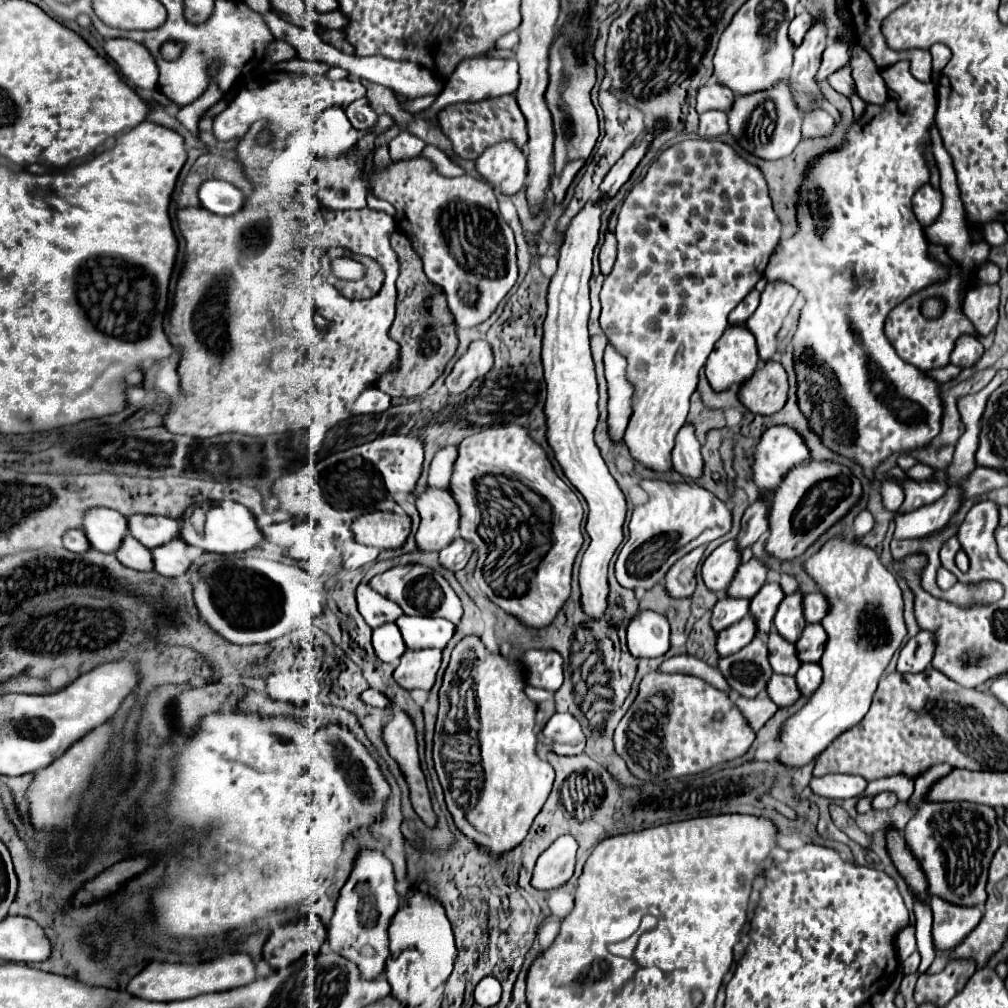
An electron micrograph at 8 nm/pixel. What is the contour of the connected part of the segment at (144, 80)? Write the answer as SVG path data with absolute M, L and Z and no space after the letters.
M108 39L104 51L112 57L122 75L137 88L154 90L158 83L158 68L152 55L138 43L126 39Z

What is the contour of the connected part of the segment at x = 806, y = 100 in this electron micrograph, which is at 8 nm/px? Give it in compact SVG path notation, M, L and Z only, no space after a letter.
M824 17L814 19L812 29L806 33L804 41L800 47L796 47L794 51L794 67L790 73L790 83L792 83L792 91L796 95L796 101L800 105L800 109L810 111L814 105L812 95L820 95L820 89L814 81L818 67L820 67L820 57L824 53L828 45L828 37L826 37L826 21Z

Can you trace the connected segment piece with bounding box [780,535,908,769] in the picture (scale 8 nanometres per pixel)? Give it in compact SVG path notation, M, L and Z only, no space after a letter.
M836 535L804 561L804 569L824 593L830 611L820 621L828 633L826 649L820 659L824 669L822 685L780 731L780 761L794 769L810 763L840 733L854 727L864 717L880 675L908 633L902 617L904 603L900 585L872 547L862 545L854 537Z

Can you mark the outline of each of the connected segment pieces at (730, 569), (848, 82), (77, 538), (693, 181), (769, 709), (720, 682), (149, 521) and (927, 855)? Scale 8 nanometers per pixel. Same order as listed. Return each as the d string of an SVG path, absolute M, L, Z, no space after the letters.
M726 541L714 549L702 563L702 579L706 587L714 593L724 593L734 579L734 573L740 565L740 551L736 541Z
M846 65L844 69L838 69L836 73L832 73L832 77L828 77L828 83L830 83L836 91L840 91L840 93L844 93L844 95L850 97L850 93L854 91L854 79L852 79L852 69L850 69L850 65Z
M80 529L66 531L64 537L62 537L62 541L64 541L64 547L68 551L72 551L72 553L84 553L84 549L90 549L88 539L84 537L84 531L80 531Z
M686 139L680 141L668 149L664 149L654 163L650 165L644 179L632 187L628 197L624 199L624 205L618 215L616 225L616 239L618 239L618 257L612 267L612 271L606 275L602 291L600 291L600 327L608 337L608 343L626 357L628 361L628 381L632 381L632 387L636 389L636 397L632 397L632 417L628 421L628 429L624 433L624 443L628 445L632 457L636 457L640 463L652 469L668 469L670 467L670 451L674 447L674 435L676 431L686 423L686 415L690 409L690 397L698 387L698 375L700 369L706 363L706 357L710 355L714 343L722 337L722 333L728 327L728 313L754 289L756 281L764 275L764 269L768 265L768 257L774 251L774 247L780 241L780 221L774 213L772 199L768 193L768 183L764 179L764 173L748 163L744 157L740 157L728 143L720 139Z
M738 697L734 703L738 705L740 713L744 713L744 717L748 717L748 725L752 725L752 731L756 731L756 733L778 711L778 705L774 705L768 697L754 697L754 699Z
M676 655L676 657L670 657L670 659L666 659L660 665L660 669L662 671L668 671L668 673L688 673L688 675L700 677L700 679L708 681L710 685L714 685L716 689L720 689L720 691L724 691L724 693L728 693L728 695L734 697L732 687L728 687L724 675L718 669L706 665L704 661L700 661L700 659L692 657L692 655Z
M134 515L128 519L128 531L144 547L156 549L156 545L166 545L172 537L180 537L180 521L160 515Z
M964 801L962 803L924 803L918 809L918 813L908 821L904 839L926 873L930 895L940 895L942 899L956 903L956 905L980 905L980 907L984 905L988 865L1000 845L996 813L992 807L964 803Z

